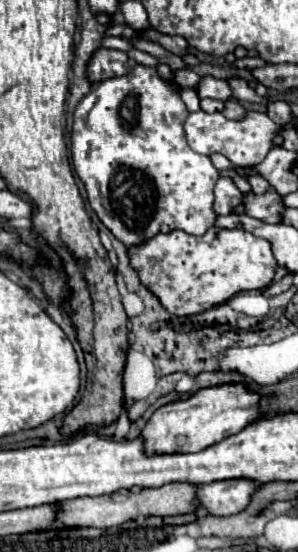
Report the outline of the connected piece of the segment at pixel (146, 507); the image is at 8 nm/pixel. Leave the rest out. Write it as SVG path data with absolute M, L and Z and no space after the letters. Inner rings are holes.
M164 484L160 488L142 490L140 494L134 494L130 490L118 490L110 496L98 496L98 498L74 498L70 502L58 504L62 506L62 518L58 518L68 528L108 528L124 524L140 514L144 516L176 516L176 514L188 514L196 512L200 504L196 502L196 486L192 484Z

